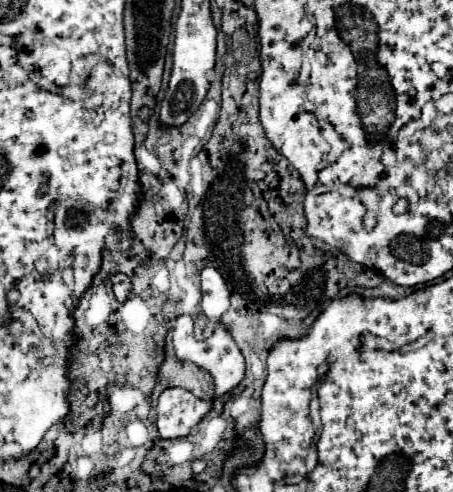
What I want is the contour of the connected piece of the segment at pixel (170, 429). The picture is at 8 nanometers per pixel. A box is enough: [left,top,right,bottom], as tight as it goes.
[158,389,210,438]

